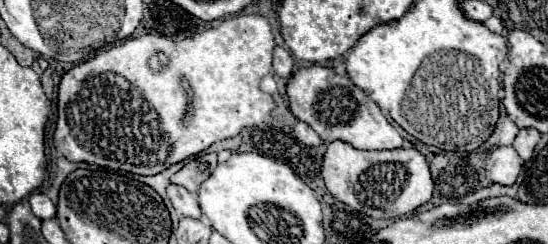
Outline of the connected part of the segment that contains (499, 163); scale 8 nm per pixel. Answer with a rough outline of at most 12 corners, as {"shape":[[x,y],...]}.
{"shape":[[515,148],[493,150],[485,172],[491,182],[513,186],[523,160]]}

